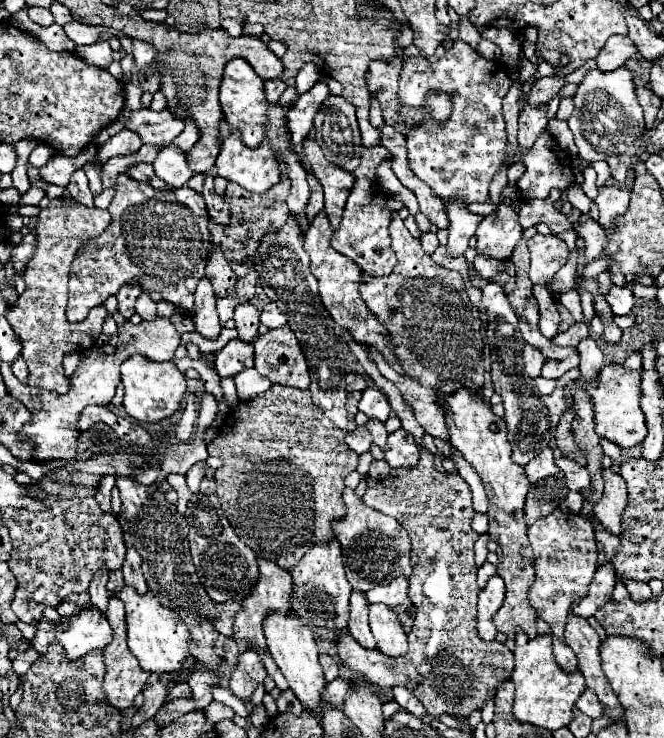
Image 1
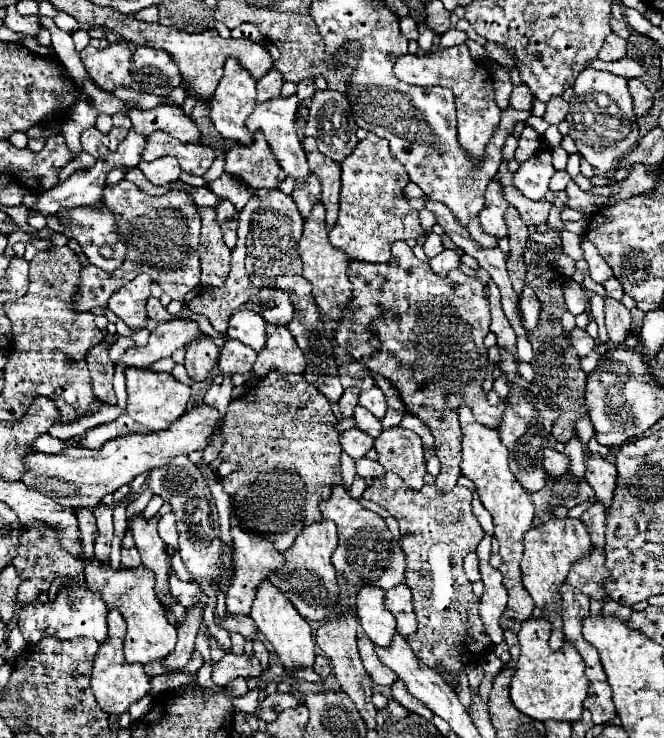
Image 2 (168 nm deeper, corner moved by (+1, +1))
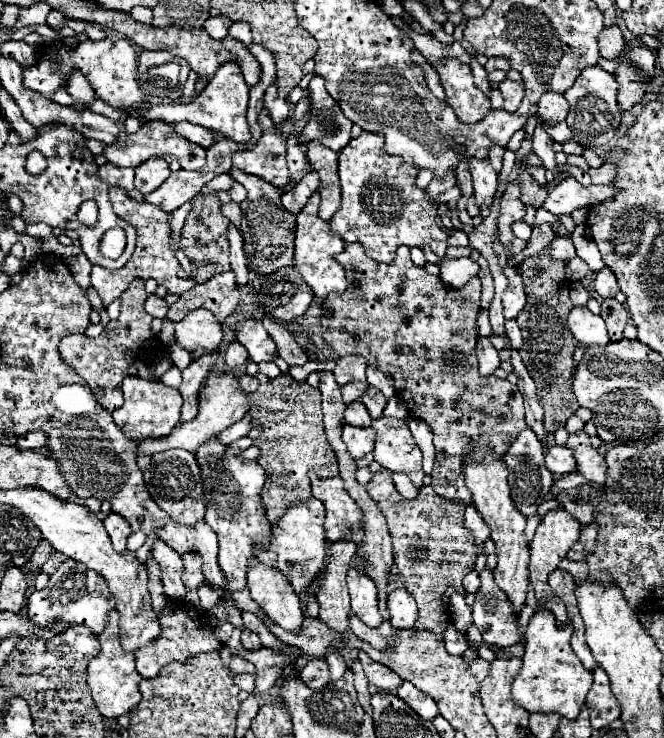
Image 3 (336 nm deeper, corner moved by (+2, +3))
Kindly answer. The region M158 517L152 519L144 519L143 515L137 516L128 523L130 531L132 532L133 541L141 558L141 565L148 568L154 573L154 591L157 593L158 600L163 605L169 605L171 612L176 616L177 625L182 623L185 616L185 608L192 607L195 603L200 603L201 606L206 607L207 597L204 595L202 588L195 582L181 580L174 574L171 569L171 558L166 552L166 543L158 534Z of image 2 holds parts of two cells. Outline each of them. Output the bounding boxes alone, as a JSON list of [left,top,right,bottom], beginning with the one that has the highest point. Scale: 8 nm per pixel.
[[128,516,185,625],[168,570,207,608]]

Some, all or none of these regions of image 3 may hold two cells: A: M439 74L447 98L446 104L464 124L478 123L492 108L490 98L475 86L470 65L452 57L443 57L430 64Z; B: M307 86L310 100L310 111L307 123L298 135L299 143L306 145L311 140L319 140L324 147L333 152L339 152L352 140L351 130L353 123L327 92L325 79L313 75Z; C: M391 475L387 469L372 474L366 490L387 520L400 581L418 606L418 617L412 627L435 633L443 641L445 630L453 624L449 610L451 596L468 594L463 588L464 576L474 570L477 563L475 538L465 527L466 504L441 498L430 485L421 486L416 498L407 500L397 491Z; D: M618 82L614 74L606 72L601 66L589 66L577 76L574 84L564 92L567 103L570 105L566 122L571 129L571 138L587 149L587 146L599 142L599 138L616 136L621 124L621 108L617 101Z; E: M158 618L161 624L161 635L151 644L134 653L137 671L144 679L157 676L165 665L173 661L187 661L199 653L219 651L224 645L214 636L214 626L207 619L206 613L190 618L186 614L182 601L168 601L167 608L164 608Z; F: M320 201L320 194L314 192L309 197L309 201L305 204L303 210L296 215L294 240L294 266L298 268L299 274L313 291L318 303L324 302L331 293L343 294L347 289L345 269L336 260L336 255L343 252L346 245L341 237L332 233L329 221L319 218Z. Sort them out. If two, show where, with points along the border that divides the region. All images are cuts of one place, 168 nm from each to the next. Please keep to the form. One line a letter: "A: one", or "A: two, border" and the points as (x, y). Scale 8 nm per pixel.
A: one
B: one
C: one
D: one
E: one
F: one

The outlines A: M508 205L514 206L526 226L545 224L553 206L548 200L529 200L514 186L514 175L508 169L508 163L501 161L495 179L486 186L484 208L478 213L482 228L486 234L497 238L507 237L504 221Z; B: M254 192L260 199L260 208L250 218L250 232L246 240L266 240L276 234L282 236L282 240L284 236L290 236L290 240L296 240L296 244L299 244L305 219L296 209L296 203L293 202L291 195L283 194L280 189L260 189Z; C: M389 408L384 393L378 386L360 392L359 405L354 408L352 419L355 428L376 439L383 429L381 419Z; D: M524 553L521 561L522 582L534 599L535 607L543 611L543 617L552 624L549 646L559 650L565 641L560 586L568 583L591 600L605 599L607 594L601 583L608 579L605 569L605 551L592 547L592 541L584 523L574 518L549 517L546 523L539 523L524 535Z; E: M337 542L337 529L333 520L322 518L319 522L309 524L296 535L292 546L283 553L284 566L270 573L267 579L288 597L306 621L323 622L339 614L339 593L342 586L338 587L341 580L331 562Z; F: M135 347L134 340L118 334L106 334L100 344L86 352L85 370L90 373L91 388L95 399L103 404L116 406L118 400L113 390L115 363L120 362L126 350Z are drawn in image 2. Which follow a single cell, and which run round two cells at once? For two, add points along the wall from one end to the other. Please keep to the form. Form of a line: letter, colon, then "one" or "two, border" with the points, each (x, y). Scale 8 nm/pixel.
A: two, border (495, 179), (499, 182), (502, 195), (509, 204)
B: one
C: two, border (359, 405), (370, 412), (380, 419)
D: two, border (592, 547), (571, 565), (565, 576), (565, 582)
E: one
F: two, border (119, 335), (108, 349), (108, 356), (115, 362)

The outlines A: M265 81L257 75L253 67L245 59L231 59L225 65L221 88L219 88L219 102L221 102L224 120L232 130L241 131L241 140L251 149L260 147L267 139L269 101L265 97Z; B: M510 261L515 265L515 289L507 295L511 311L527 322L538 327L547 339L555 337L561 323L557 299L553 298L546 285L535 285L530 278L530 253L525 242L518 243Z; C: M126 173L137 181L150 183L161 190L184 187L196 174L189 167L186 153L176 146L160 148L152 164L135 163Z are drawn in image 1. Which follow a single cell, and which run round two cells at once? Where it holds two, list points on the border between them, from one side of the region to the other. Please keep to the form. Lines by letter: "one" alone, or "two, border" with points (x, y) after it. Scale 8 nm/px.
A: one
B: two, border (533, 286), (532, 294), (539, 312), (538, 326)
C: two, border (152, 164), (154, 172), (172, 187)

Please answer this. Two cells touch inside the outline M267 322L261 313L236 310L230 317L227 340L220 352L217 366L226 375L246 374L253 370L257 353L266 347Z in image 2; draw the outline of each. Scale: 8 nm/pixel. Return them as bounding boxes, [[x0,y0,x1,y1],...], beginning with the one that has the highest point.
[[225,309,267,353],[217,339,257,375]]

